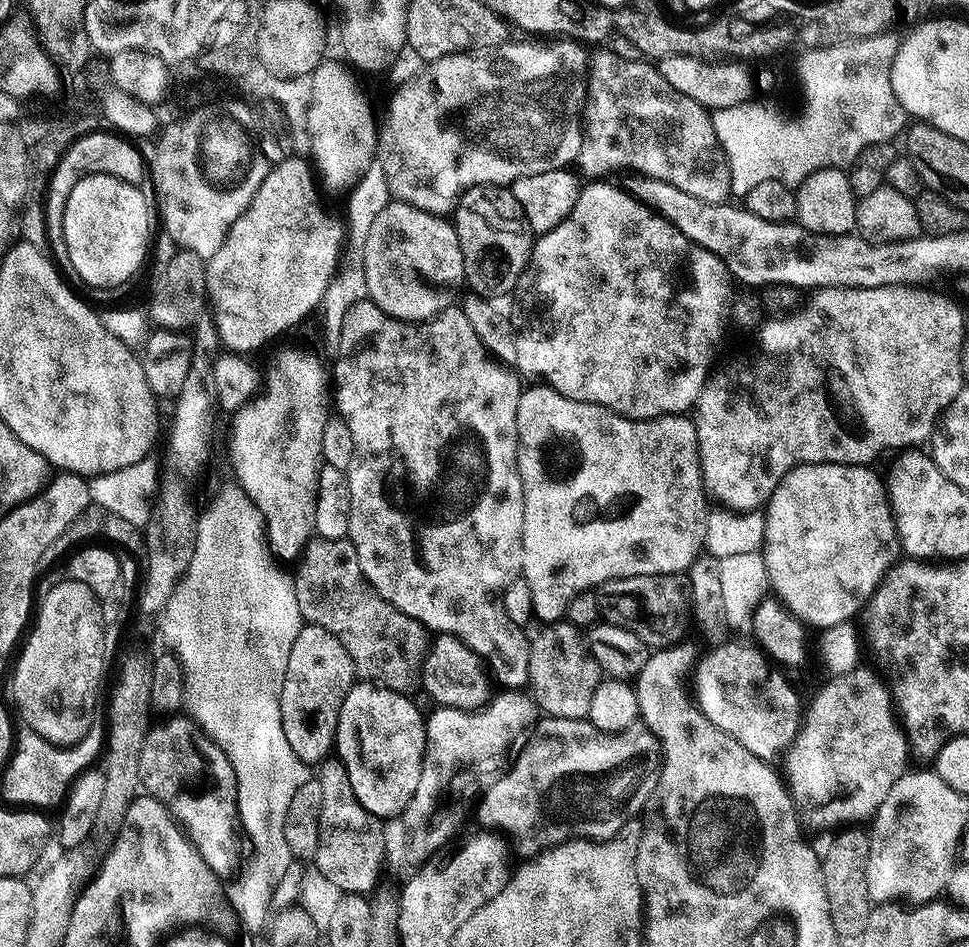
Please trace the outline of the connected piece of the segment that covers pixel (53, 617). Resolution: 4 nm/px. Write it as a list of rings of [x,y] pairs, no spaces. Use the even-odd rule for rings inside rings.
[[[63,578],[44,596],[44,601],[39,601],[38,607],[34,612],[34,623],[31,625],[30,631],[27,633],[26,639],[23,641],[22,647],[19,649],[20,657],[16,660],[16,669],[12,672],[12,700],[16,703],[16,708],[21,712],[22,720],[29,724],[44,739],[48,739],[51,744],[66,745],[78,742],[88,732],[88,727],[94,723],[92,716],[96,712],[96,691],[100,688],[100,675],[104,672],[104,663],[106,657],[104,654],[104,619],[106,612],[100,605],[100,599],[94,594],[94,590],[90,590],[90,586],[86,586],[82,582],[71,578]]]

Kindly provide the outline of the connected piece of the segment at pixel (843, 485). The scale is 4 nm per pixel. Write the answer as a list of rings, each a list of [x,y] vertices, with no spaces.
[[[799,464],[797,468],[792,468],[786,475],[782,477],[780,481],[777,482],[776,488],[772,492],[771,496],[767,497],[766,504],[768,504],[768,509],[763,509],[762,515],[764,517],[764,542],[762,545],[762,568],[766,573],[767,583],[770,585],[770,588],[773,588],[775,599],[779,600],[785,608],[788,609],[792,615],[797,616],[800,619],[801,623],[806,626],[811,626],[820,628],[819,630],[836,630],[839,629],[839,624],[844,624],[847,622],[851,616],[856,615],[856,617],[861,613],[864,605],[867,604],[868,600],[872,595],[875,594],[876,588],[880,585],[880,581],[883,580],[885,574],[888,572],[888,569],[892,567],[894,563],[894,557],[892,557],[892,543],[895,545],[897,543],[898,537],[896,534],[896,529],[894,527],[894,517],[886,503],[886,488],[882,483],[881,477],[880,480],[878,477],[872,473],[873,469],[871,467],[862,465],[862,464]]]

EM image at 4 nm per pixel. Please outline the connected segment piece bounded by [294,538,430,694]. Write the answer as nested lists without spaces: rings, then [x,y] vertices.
[[[313,538],[308,541],[298,567],[300,573],[294,587],[301,621],[330,630],[330,634],[346,646],[355,675],[361,681],[380,684],[395,692],[411,693],[422,680],[430,633],[376,593],[360,572],[352,541]]]

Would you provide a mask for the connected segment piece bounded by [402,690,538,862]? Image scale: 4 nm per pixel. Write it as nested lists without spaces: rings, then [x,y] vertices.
[[[522,690],[497,692],[497,696],[495,693],[479,710],[464,712],[460,708],[436,706],[427,713],[422,774],[414,798],[410,798],[402,813],[408,852],[416,862],[429,859],[445,847],[448,835],[456,828],[456,812],[477,799],[482,784],[476,781],[476,772],[487,778],[495,777],[501,771],[500,763],[508,747],[517,739],[516,744],[537,723],[538,709],[531,695]]]

